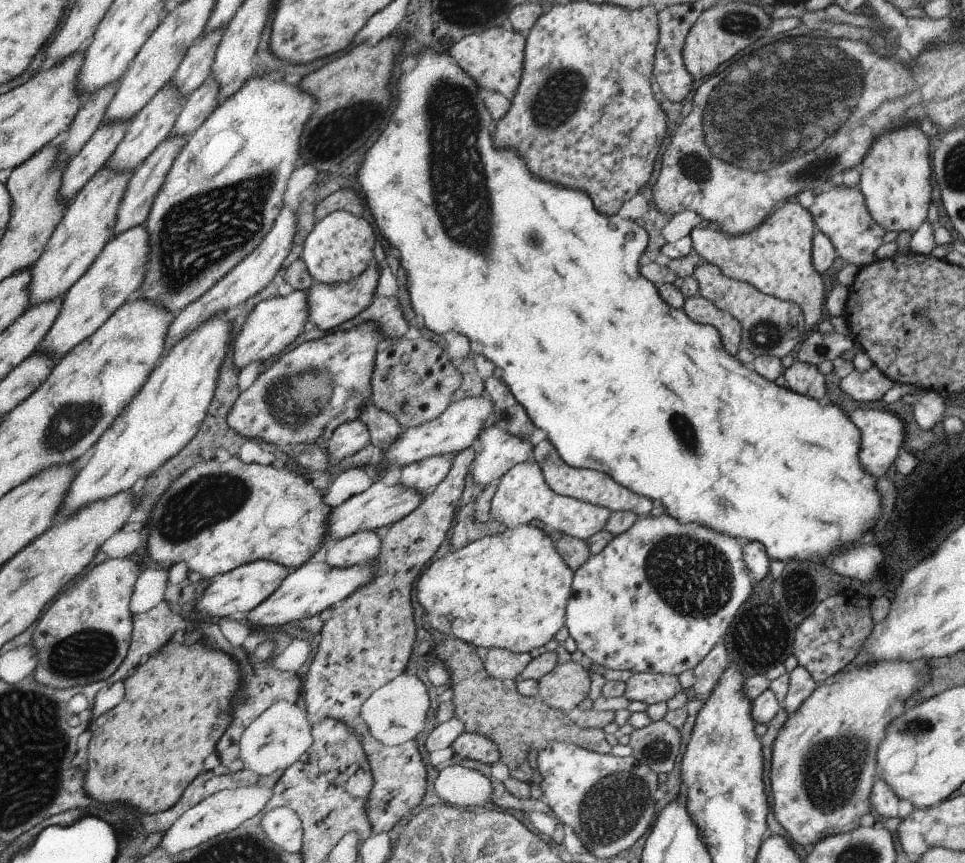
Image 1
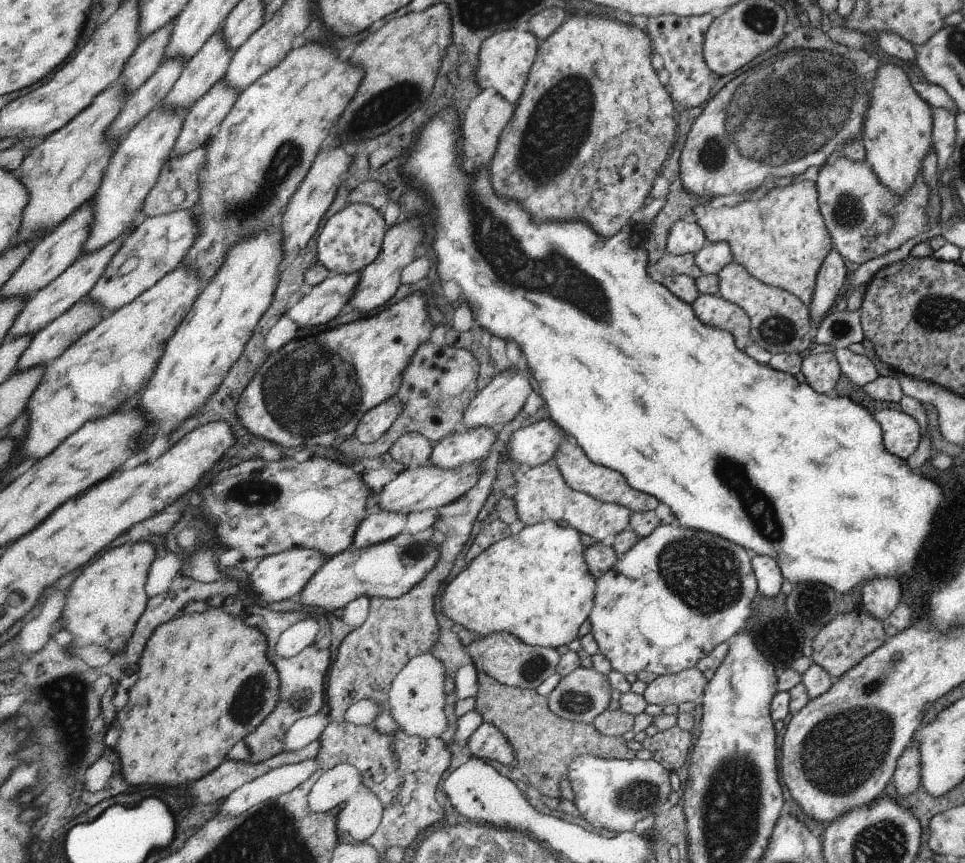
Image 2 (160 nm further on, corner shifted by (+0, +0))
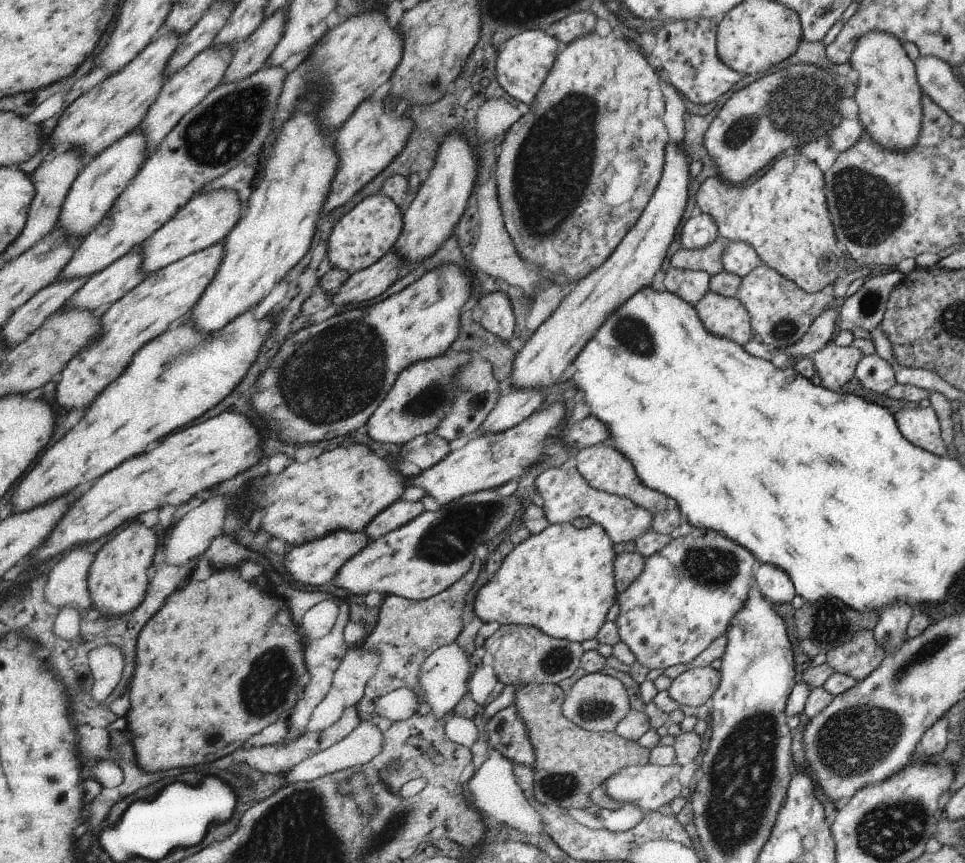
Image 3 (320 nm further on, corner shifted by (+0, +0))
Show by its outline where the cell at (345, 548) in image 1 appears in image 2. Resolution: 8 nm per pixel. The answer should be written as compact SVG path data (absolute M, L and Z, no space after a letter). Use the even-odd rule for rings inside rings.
M371 504L372 514L365 518L362 525L359 526L358 533L355 534L354 545L352 549L364 548L370 545L375 545L395 536L398 536L408 520L408 514L387 511L381 509L378 505Z

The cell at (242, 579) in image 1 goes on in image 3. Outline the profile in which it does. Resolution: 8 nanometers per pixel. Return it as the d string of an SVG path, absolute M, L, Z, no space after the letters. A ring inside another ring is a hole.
M336 531L328 533L326 537L308 541L296 548L286 556L286 568L298 580L300 586L324 586L337 576L340 569L347 564L350 558L355 557L367 544L367 535L363 531Z

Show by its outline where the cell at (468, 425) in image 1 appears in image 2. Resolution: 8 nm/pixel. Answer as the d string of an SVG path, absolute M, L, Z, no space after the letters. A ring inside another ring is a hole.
M528 366L518 374L514 374L514 370L499 372L488 386L478 392L468 408L465 408L462 428L492 427L494 430L501 428L522 410L524 402L528 400L528 394L532 392L532 388L534 388L532 386L532 372L528 370Z

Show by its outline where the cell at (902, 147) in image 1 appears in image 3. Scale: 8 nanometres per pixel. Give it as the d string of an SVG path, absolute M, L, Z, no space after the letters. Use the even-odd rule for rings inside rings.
M870 31L855 40L848 64L858 72L853 97L858 103L864 132L885 149L903 153L911 149L921 129L923 90L917 81L915 62L908 57L902 41L886 31Z

